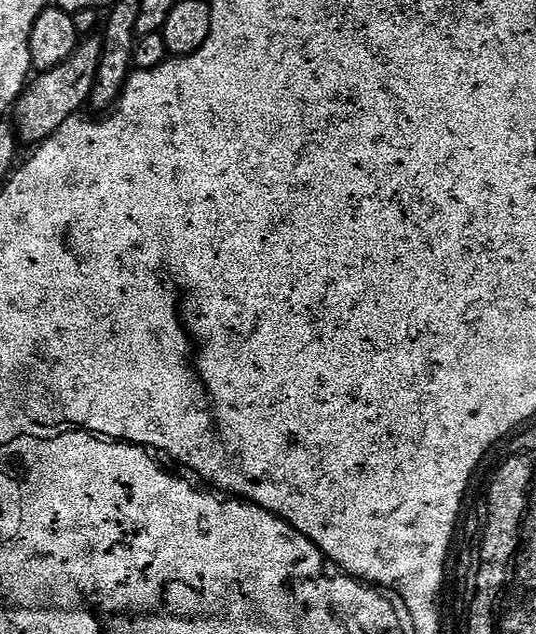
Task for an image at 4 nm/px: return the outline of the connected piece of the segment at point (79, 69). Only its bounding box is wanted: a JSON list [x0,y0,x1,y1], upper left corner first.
[16,39,104,145]

